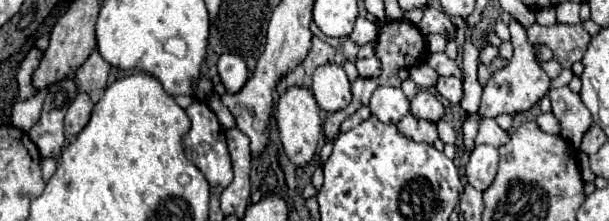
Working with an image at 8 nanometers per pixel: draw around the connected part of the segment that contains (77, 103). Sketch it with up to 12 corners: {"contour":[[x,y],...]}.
{"contour":[[78,92],[66,112],[66,132],[76,136],[92,114],[88,92]]}

